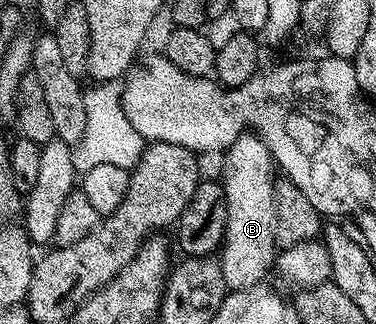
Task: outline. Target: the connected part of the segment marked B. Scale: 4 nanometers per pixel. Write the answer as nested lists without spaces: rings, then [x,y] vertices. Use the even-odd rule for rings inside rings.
[[[246,133],[241,135],[224,152],[225,176],[219,182],[225,188],[227,205],[227,225],[225,242],[221,245],[219,262],[223,269],[223,281],[226,288],[242,291],[256,287],[268,271],[272,272],[279,248],[275,241],[275,164],[273,155],[265,142],[258,135]]]

